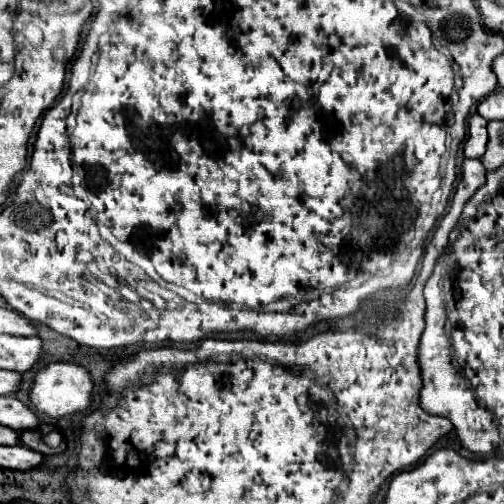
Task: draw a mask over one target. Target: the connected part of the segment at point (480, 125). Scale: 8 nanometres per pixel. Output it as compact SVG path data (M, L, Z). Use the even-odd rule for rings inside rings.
M479 114L469 118L469 138L465 142L465 158L481 158L487 150L487 120Z

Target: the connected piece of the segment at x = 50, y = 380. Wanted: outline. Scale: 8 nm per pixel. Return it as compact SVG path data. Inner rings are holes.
M55 362L41 368L35 376L35 384L29 392L31 404L37 412L43 412L53 418L67 418L91 408L93 402L93 376L87 368L67 362Z

